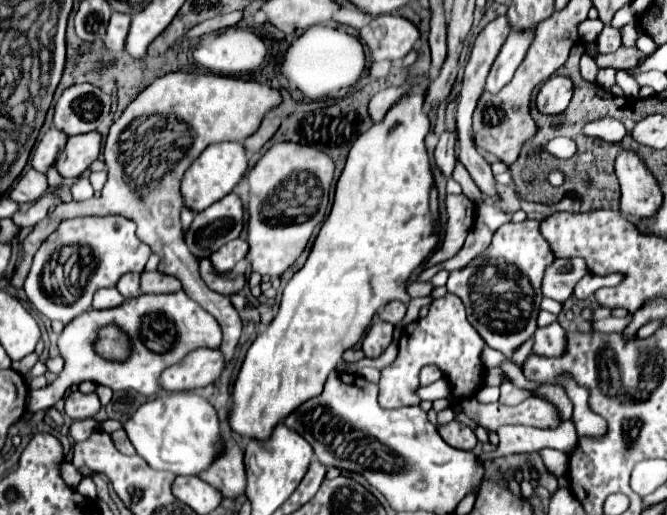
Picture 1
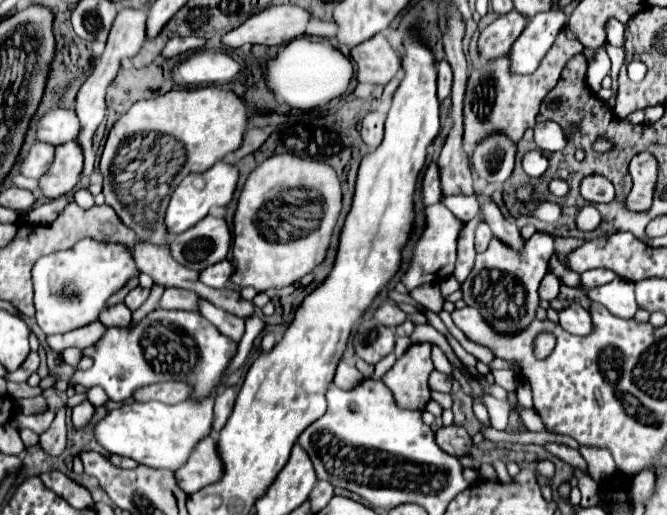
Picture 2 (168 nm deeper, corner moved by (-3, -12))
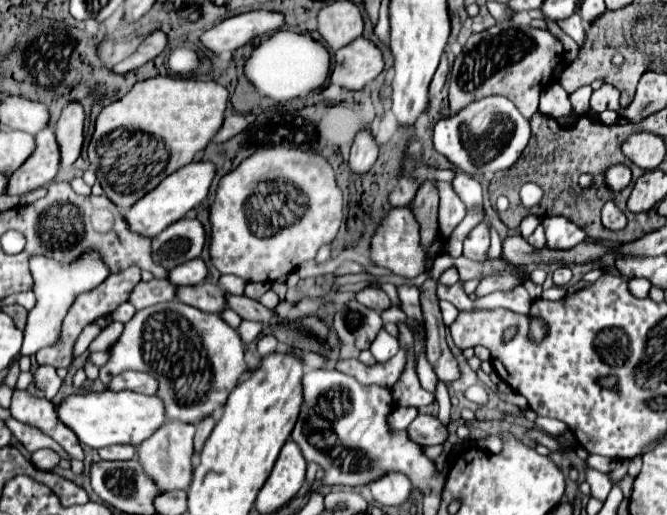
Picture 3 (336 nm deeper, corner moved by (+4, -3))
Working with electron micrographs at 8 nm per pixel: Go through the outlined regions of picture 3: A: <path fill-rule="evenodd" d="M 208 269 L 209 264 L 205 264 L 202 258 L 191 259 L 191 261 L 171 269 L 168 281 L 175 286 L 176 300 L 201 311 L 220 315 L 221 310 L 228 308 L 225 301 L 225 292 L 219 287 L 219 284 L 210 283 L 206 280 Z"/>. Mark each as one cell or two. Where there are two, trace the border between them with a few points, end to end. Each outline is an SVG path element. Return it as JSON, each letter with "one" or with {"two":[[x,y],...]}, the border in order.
{"A":{"two":[[206,281],[190,284],[175,286]]}}

